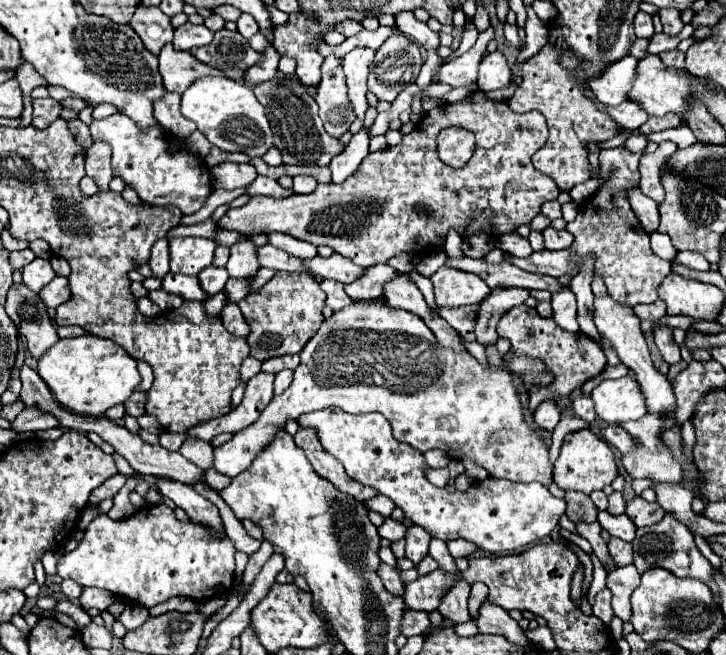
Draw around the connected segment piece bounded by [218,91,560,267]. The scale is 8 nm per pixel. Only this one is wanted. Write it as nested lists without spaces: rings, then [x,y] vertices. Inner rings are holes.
[[[482,91],[470,93],[458,103],[442,103],[436,109],[424,113],[422,123],[396,147],[388,147],[376,153],[370,153],[344,183],[318,185],[310,195],[290,195],[288,199],[272,197],[252,197],[244,207],[228,209],[226,215],[218,221],[220,227],[240,231],[240,233],[266,233],[280,231],[290,237],[308,241],[312,245],[328,245],[340,255],[346,255],[360,267],[370,267],[378,263],[388,263],[388,259],[402,253],[410,255],[428,255],[436,251],[450,229],[456,229],[462,237],[470,237],[478,231],[484,231],[498,241],[504,233],[514,233],[520,225],[530,225],[530,221],[540,213],[540,205],[554,201],[560,193],[556,183],[534,169],[532,155],[546,145],[548,125],[540,111],[516,113],[504,101],[486,99]],[[446,127],[462,127],[476,137],[476,149],[464,169],[456,169],[440,161],[436,139],[438,133]]]

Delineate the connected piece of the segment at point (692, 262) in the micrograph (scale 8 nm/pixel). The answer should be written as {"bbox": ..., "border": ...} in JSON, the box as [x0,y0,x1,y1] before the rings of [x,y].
{"bbox":[676,251,710,271],"border":[[[678,251],[676,253],[676,261],[688,269],[696,269],[696,271],[708,271],[710,263],[700,255],[700,253],[694,253],[694,251]]]}

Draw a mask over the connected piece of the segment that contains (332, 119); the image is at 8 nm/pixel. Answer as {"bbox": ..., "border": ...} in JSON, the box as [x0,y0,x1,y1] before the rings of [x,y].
{"bbox":[314,57,354,137],"border":[[[326,57],[322,65],[322,81],[314,95],[320,107],[320,119],[330,137],[340,137],[354,121],[350,99],[346,95],[346,79],[342,75],[342,59]]]}

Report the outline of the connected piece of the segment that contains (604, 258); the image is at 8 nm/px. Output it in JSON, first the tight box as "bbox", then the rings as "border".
{"bbox":[510,147,672,303],"border":[[[614,147],[600,151],[600,173],[598,177],[604,179],[598,191],[586,201],[586,207],[582,207],[582,213],[576,215],[572,223],[566,225],[566,231],[574,235],[574,241],[570,247],[562,251],[538,251],[532,253],[528,259],[510,259],[516,267],[522,267],[530,273],[540,275],[578,275],[582,269],[584,259],[594,259],[594,275],[600,275],[604,279],[604,285],[610,293],[610,297],[616,303],[654,303],[658,299],[656,287],[658,283],[670,273],[672,263],[656,257],[650,249],[650,237],[642,229],[636,213],[630,207],[628,191],[638,187],[638,163],[642,153],[630,153],[626,147]]]}

